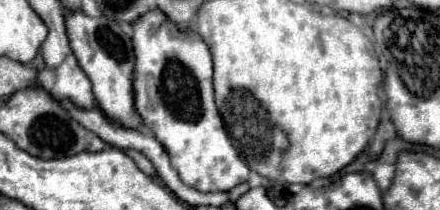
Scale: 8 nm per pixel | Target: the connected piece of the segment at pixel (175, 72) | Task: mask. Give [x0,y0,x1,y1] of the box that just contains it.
[131,17,249,193]

